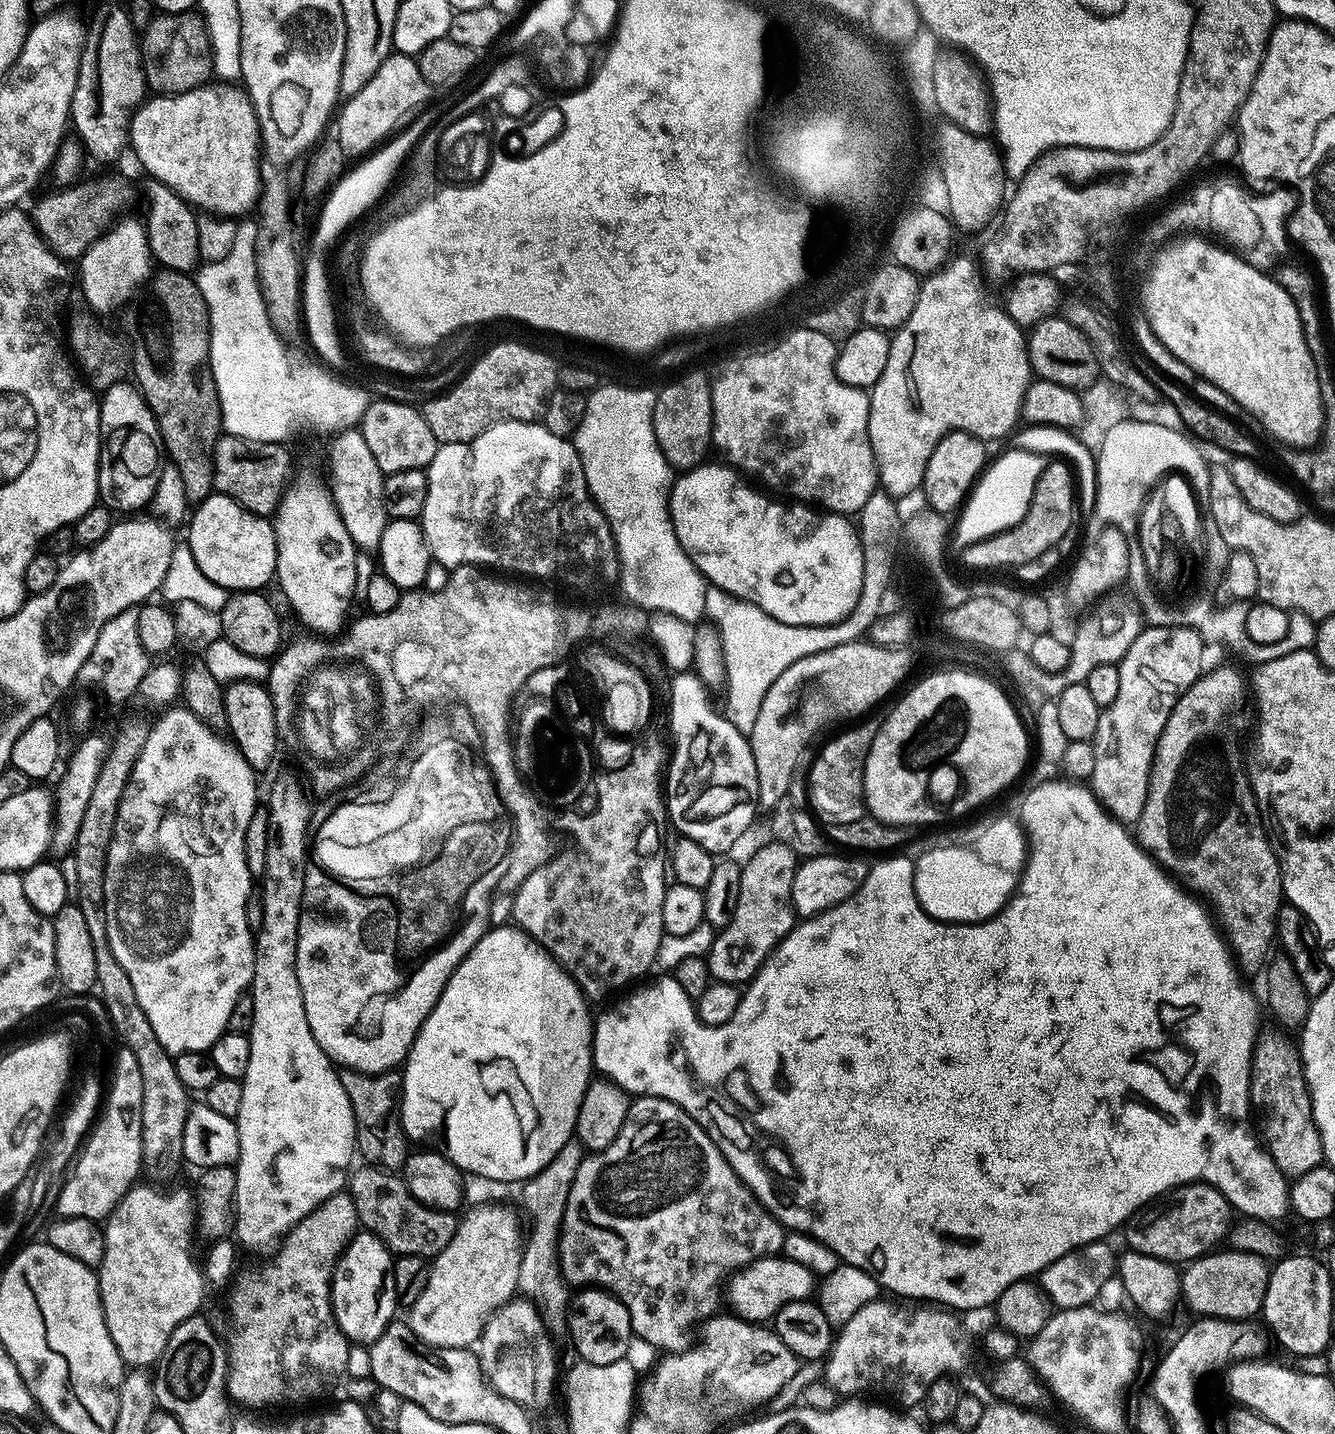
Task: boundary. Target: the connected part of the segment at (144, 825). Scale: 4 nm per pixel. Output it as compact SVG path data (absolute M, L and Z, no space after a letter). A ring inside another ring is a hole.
M172 706L159 721L153 723L150 738L146 738L146 746L134 766L128 779L126 790L122 794L122 802L118 806L118 818L114 822L114 834L110 838L110 850L104 875L104 905L108 911L108 937L110 950L114 950L114 958L130 974L130 982L134 985L134 995L138 997L138 1006L142 1006L142 1014L150 1018L150 1026L154 1026L154 1034L158 1034L158 1042L168 1052L208 1052L218 1042L222 1033L228 1031L230 1010L234 1010L234 1002L245 995L252 987L254 974L254 958L256 957L256 941L254 930L246 922L246 902L254 892L254 877L246 866L244 839L246 826L250 826L250 818L258 807L256 801L257 773L242 758L242 754L221 733L205 724L185 706Z

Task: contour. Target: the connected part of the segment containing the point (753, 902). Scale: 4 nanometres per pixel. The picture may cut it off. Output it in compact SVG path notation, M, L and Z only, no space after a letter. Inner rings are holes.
M767 843L748 861L743 861L740 870L742 890L738 890L738 906L734 906L734 918L730 918L727 926L717 931L706 957L711 979L721 984L747 985L764 959L798 923L796 911L792 908L792 887L798 857L790 850L790 846Z

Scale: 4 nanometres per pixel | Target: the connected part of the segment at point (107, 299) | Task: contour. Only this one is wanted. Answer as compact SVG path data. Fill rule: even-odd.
M130 220L126 224L120 223L124 222L113 223L103 236L98 237L85 250L84 255L78 261L78 267L80 267L79 291L84 293L88 307L100 314L104 314L107 308L114 307L119 300L126 299L140 282L142 284L149 277L154 268L152 252L148 249L148 233L145 225L143 223L138 224L134 220Z

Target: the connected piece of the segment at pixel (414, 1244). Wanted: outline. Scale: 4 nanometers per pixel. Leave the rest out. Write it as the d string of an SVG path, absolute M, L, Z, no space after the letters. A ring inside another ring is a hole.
M359 1166L351 1169L346 1181L346 1191L356 1207L356 1218L359 1227L366 1232L373 1232L385 1244L388 1251L396 1256L423 1256L435 1258L442 1250L446 1250L446 1242L454 1238L457 1217L451 1212L440 1212L436 1208L427 1208L418 1198L410 1194L408 1185L395 1171L385 1170L379 1166Z

